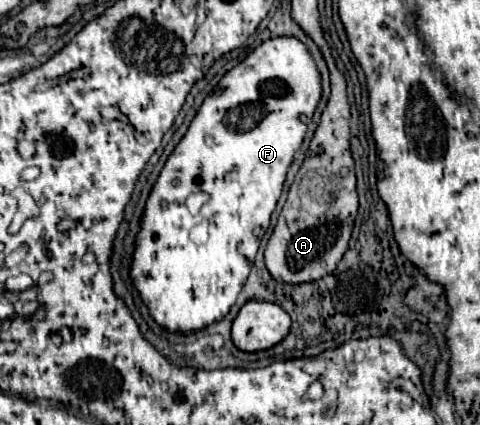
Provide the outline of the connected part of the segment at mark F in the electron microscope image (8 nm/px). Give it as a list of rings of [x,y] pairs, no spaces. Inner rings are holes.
[[[274,37],[264,41],[240,65],[228,71],[214,93],[206,97],[186,135],[168,157],[146,201],[142,229],[136,241],[130,275],[156,323],[170,331],[190,333],[220,321],[236,303],[250,273],[250,263],[256,257],[260,237],[270,227],[270,215],[282,195],[294,153],[304,141],[308,121],[312,119],[320,97],[320,71],[308,47],[296,37]],[[200,191],[210,193],[210,199],[202,205],[196,217],[190,217],[184,199],[190,193]],[[162,201],[166,201],[168,207],[162,207]],[[204,219],[208,219],[210,237],[204,245],[198,245],[190,239],[190,229]]]

